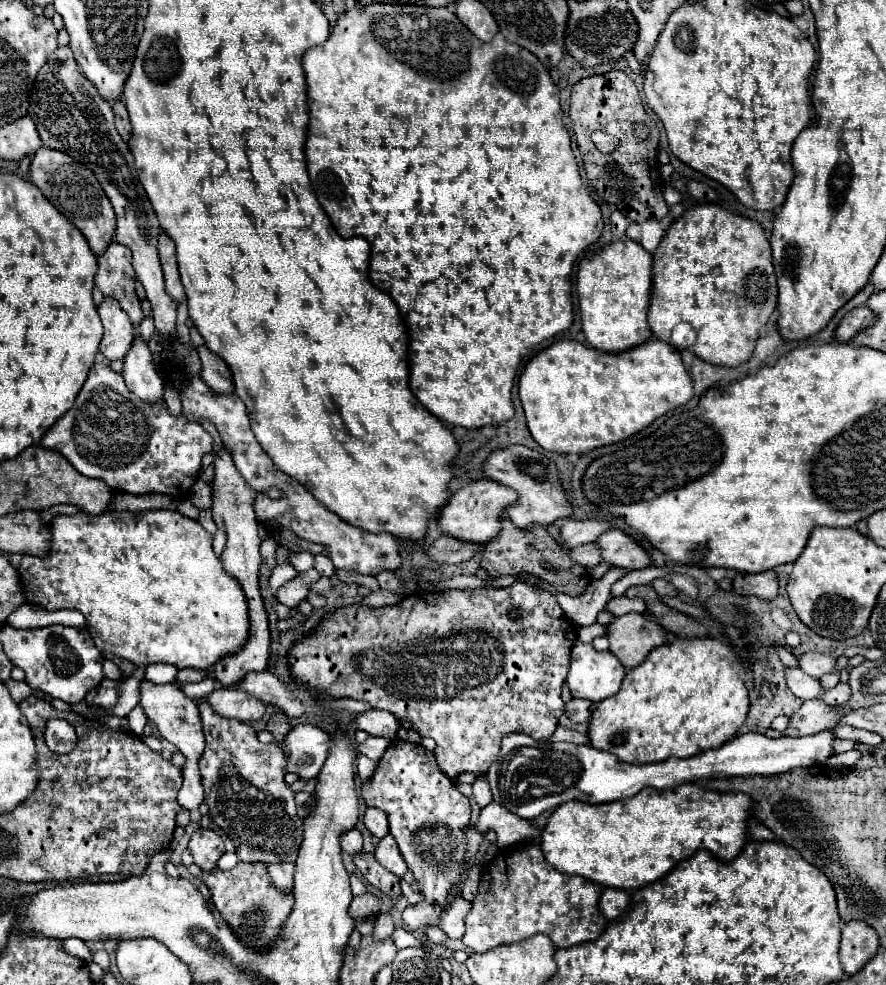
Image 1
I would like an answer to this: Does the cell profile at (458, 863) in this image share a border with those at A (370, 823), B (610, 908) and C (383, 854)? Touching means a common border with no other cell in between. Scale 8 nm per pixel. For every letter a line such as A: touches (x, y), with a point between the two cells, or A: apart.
A: touches (385, 814)
B: apart
C: touches (399, 850)

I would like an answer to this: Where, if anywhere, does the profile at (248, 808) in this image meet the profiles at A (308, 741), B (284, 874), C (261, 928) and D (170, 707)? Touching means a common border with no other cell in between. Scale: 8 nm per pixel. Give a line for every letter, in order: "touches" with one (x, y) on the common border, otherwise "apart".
A: touches (285, 764)
B: touches (281, 862)
C: touches (254, 862)
D: touches (203, 749)

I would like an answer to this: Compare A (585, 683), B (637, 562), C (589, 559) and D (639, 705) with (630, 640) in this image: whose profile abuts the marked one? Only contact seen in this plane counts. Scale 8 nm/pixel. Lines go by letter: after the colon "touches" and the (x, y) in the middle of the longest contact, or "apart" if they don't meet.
A: touches (617, 658)
B: apart
C: apart
D: touches (648, 654)

